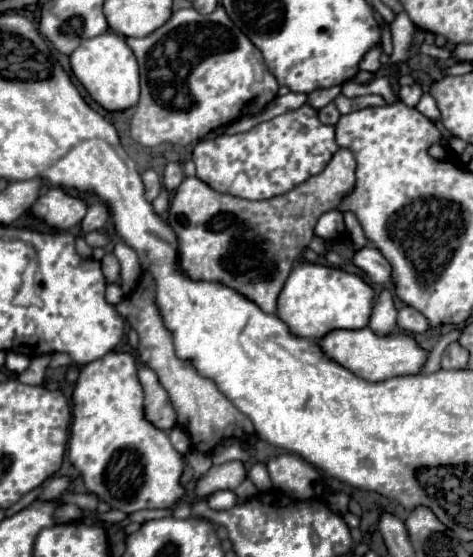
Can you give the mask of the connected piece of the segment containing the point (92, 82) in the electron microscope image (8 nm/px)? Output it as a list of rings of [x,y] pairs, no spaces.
[[[103,33],[81,41],[81,45],[71,53],[71,69],[89,95],[107,111],[127,109],[138,103],[140,97],[140,75],[137,59],[129,49],[125,37],[117,33]]]

